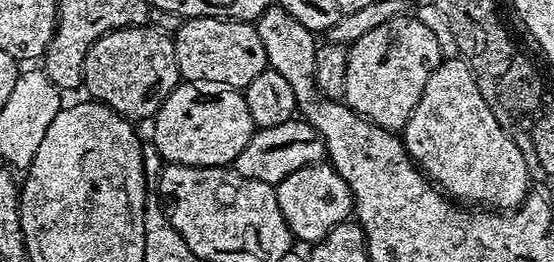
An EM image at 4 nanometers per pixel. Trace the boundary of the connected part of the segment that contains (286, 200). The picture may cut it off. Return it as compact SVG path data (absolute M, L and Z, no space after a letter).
M327 163L302 167L294 171L294 175L286 175L286 179L282 179L274 188L278 207L286 219L288 230L297 242L321 241L334 227L338 227L338 223L353 216L350 187L346 179L342 179L342 175L338 175L338 171Z

